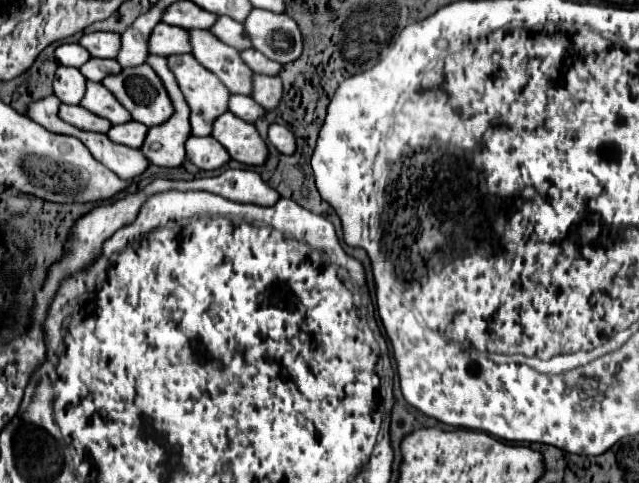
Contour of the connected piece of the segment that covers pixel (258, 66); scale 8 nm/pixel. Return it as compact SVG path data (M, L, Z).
M245 49L245 51L241 51L239 55L241 55L241 59L243 59L243 61L245 61L245 63L255 71L255 73L277 75L279 69L281 69L279 63L267 59L263 53L259 53L259 51L255 51L255 49Z

